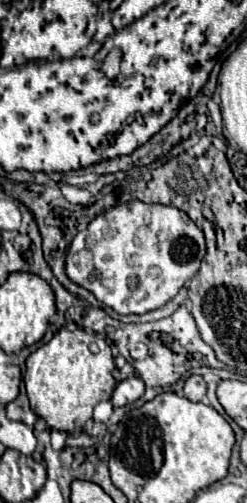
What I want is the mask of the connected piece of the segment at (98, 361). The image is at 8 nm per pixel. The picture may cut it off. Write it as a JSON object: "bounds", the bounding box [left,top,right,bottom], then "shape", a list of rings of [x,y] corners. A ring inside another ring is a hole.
{"bounds":[25,329,115,431],"shape":[[[61,329],[53,335],[53,339],[39,349],[35,349],[27,357],[27,373],[25,373],[25,387],[31,401],[31,409],[45,419],[51,429],[59,431],[81,431],[87,419],[93,415],[93,407],[101,399],[109,399],[115,389],[115,361],[111,355],[109,361],[109,345],[99,339],[95,333],[87,333],[85,329],[69,331]],[[91,343],[99,345],[99,353],[89,349]]]}

